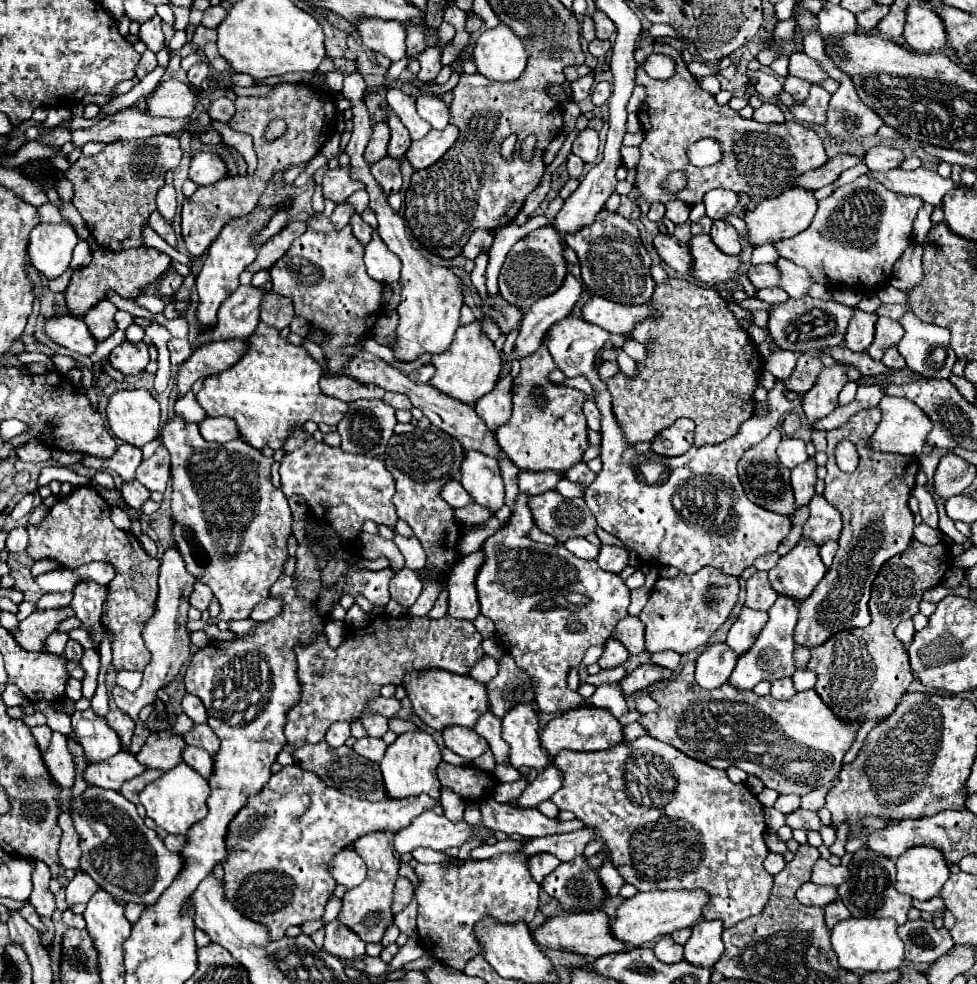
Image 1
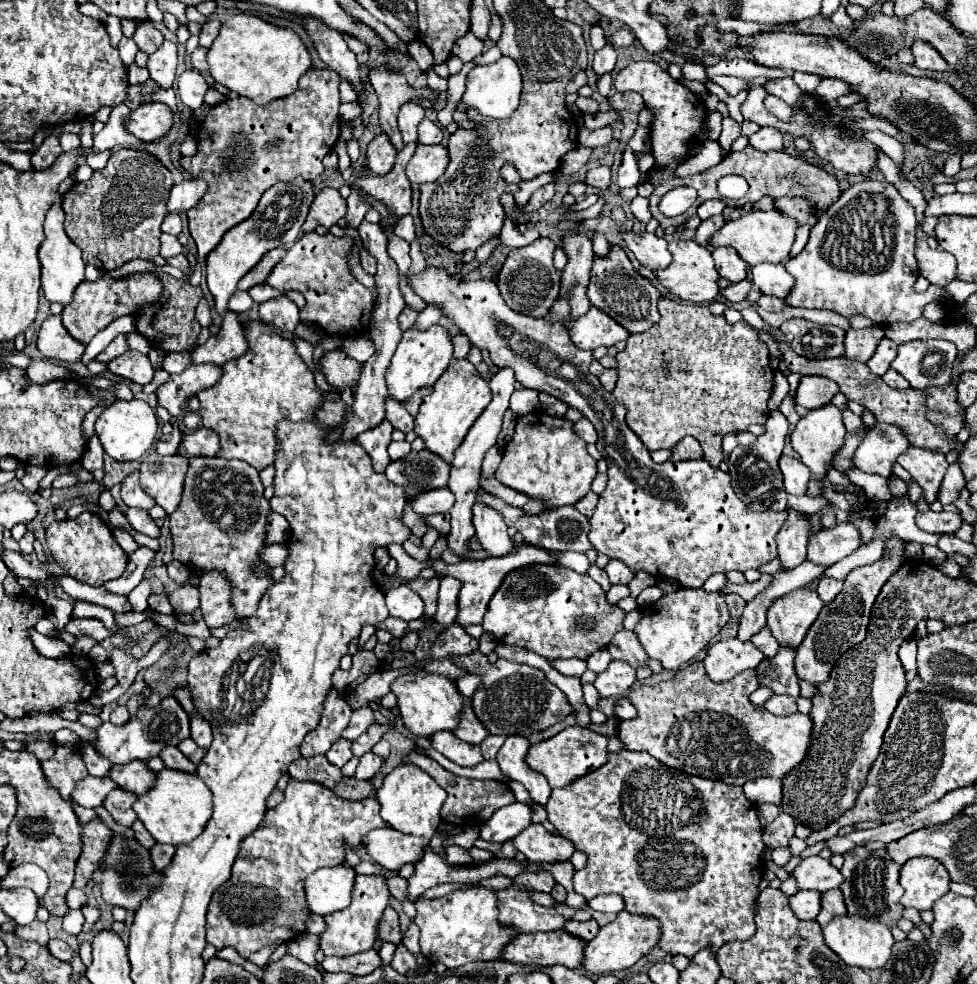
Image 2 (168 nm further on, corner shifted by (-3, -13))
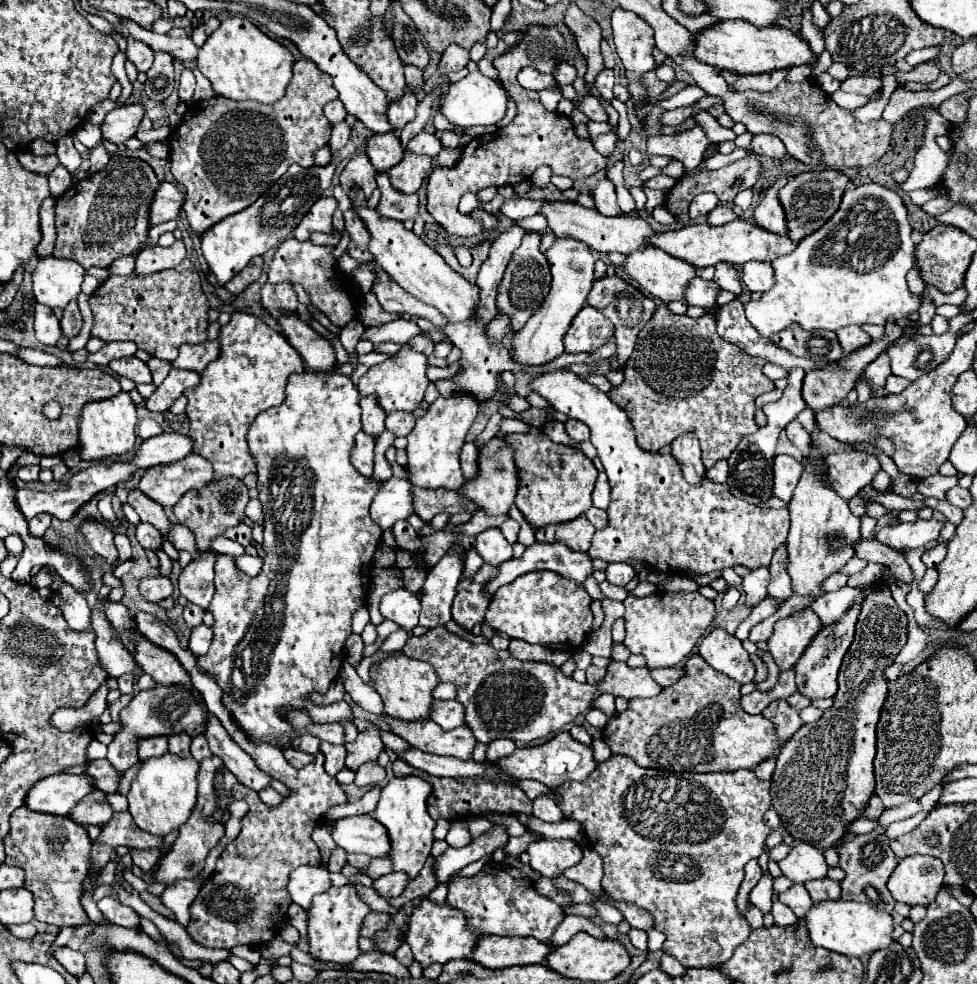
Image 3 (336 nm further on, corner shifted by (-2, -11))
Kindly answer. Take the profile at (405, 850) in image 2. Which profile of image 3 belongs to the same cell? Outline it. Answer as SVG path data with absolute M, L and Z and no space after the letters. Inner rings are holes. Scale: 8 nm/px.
M370 814L336 820L332 838L346 852L368 854L370 858L384 858L390 846L388 832Z

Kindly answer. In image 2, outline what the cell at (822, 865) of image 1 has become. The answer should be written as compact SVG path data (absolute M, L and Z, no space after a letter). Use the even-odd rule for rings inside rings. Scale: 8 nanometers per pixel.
M819 856L803 858L803 862L793 870L793 876L797 878L797 888L817 892L829 892L845 882L841 872L833 864Z

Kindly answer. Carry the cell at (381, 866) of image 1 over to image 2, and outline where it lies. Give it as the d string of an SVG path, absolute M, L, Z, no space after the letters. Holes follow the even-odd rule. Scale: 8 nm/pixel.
M381 874L357 876L357 884L353 888L353 902L349 904L349 908L325 916L327 930L321 934L321 950L325 952L325 956L349 956L349 954L371 950L377 940L379 920L389 904L389 898L391 892L387 888L385 876Z

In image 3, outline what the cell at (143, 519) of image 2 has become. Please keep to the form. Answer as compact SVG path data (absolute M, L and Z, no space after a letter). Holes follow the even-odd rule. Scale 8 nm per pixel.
M140 522L136 526L136 540L146 550L160 550L162 548L160 532L152 524L148 524L148 522Z

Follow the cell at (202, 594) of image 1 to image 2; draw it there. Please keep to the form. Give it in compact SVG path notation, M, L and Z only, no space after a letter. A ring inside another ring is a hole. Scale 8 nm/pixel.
M193 584L181 586L169 596L169 602L175 608L175 612L193 614L199 608L199 588Z

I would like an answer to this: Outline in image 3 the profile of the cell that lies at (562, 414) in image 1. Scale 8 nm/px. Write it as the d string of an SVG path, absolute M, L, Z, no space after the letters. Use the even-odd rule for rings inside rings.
M532 428L530 434L508 434L508 442L516 452L516 468L520 474L520 490L516 494L516 508L524 520L540 530L548 524L570 522L582 516L592 506L592 490L598 476L592 460L580 450L554 444L542 430Z

